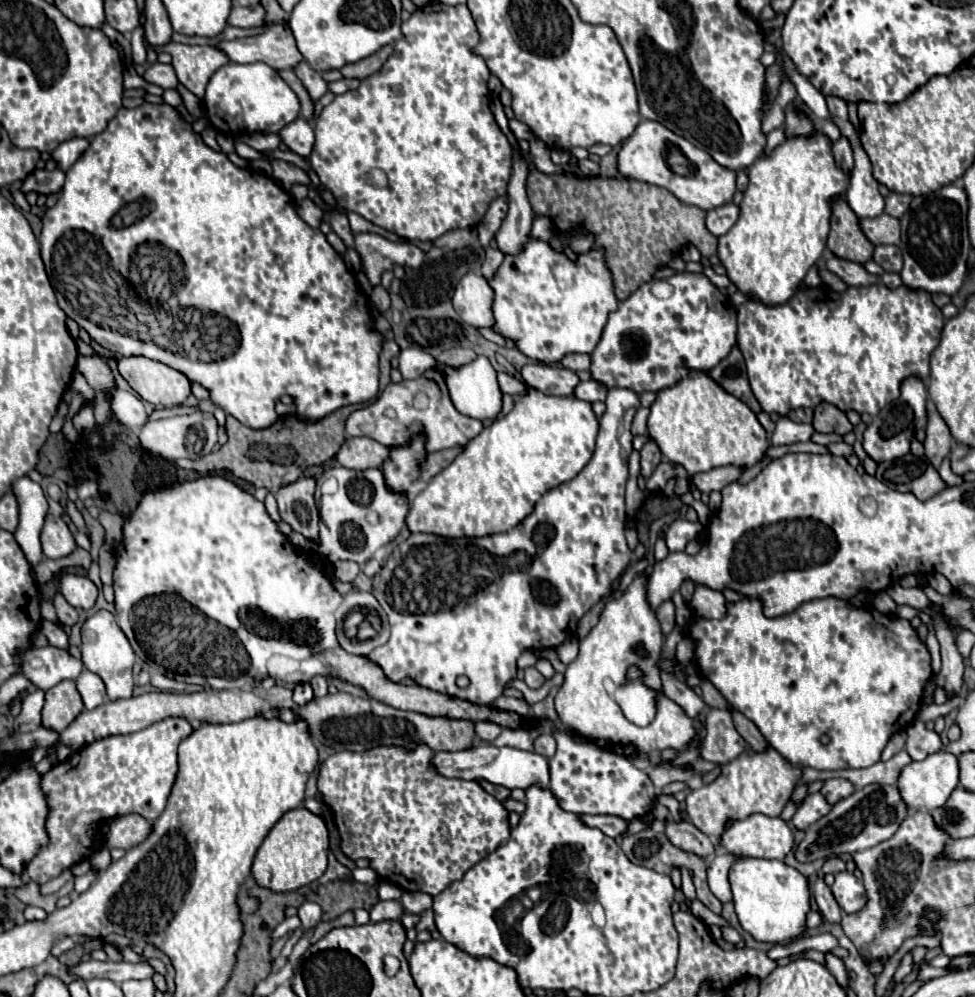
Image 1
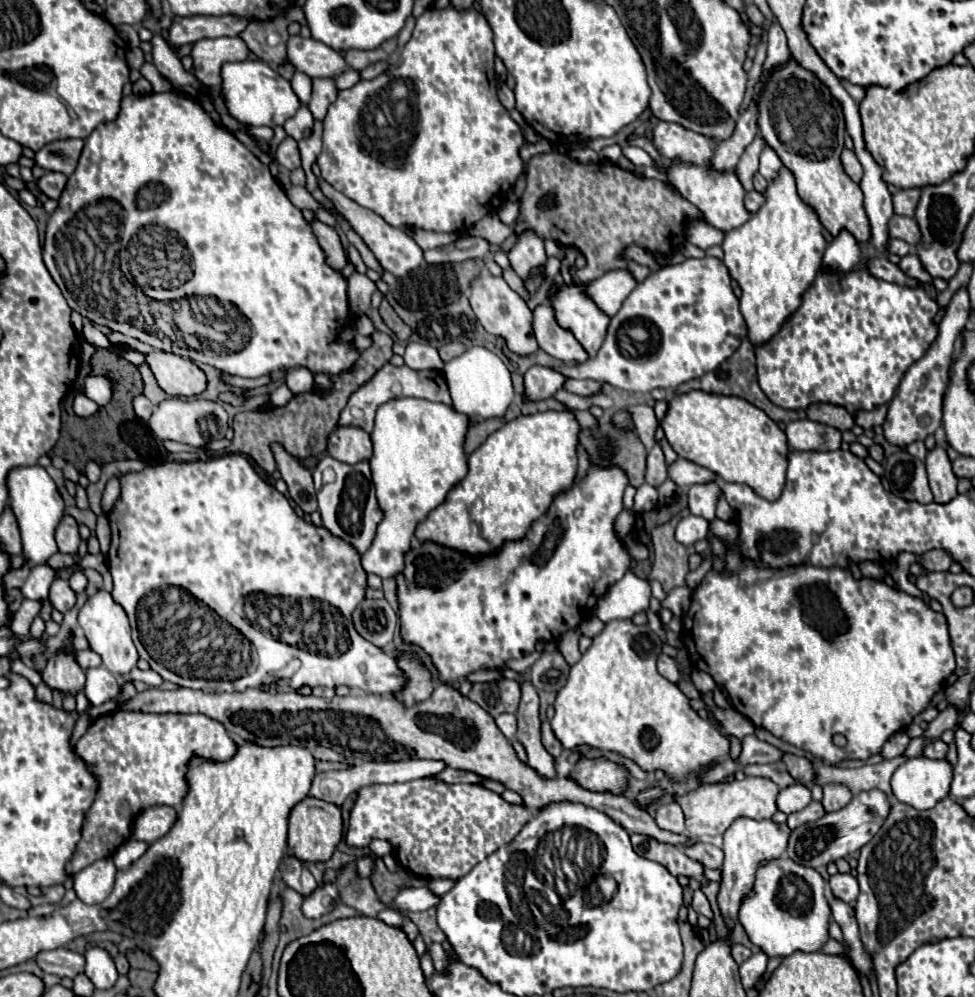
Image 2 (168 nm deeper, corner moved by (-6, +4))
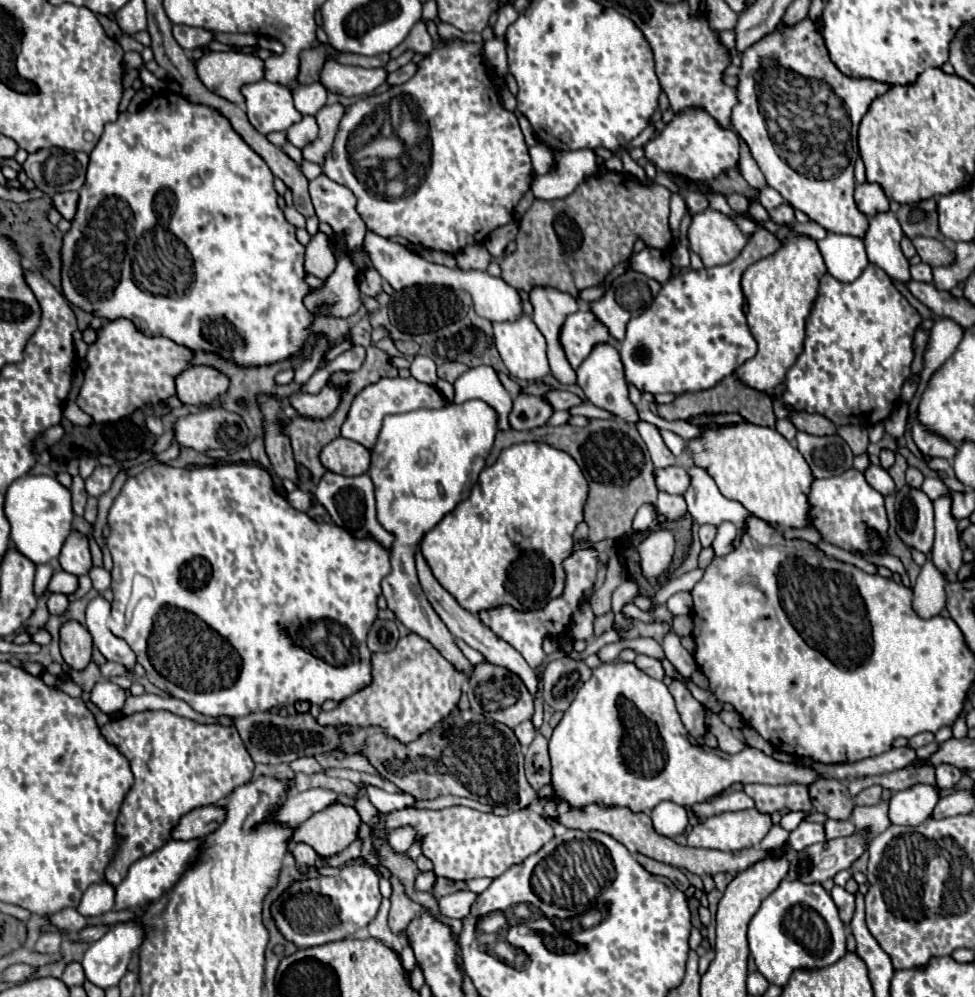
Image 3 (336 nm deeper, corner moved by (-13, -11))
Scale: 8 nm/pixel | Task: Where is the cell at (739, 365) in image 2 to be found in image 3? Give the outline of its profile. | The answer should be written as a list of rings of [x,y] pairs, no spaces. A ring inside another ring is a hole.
[[[732,373],[728,379],[722,379],[716,387],[706,389],[706,391],[694,391],[694,393],[684,393],[678,395],[672,403],[668,405],[658,405],[658,415],[666,421],[676,421],[676,419],[690,419],[694,415],[700,413],[738,413],[742,415],[746,421],[756,423],[756,425],[764,425],[764,427],[776,427],[776,417],[772,411],[772,399],[758,389],[748,387],[746,383],[740,381],[740,377],[736,373]]]

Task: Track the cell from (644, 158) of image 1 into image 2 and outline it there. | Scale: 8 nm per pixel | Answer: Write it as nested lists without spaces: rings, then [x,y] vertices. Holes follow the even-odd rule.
[[[673,160],[667,166],[665,174],[669,176],[671,184],[679,190],[679,194],[699,208],[705,224],[709,224],[721,232],[731,232],[749,220],[751,214],[745,210],[745,204],[743,204],[745,190],[741,186],[741,182],[737,180],[735,172],[709,172],[709,166],[695,166],[695,164],[685,164],[685,162]]]

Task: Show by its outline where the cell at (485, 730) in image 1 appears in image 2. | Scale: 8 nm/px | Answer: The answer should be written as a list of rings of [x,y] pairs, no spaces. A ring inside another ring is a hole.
[[[501,714],[495,718],[497,726],[501,728],[501,732],[507,736],[507,738],[513,738],[515,732],[517,732],[517,718],[515,714]]]

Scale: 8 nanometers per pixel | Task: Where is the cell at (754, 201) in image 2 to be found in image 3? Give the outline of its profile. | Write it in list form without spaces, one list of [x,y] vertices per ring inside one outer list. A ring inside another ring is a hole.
[[[780,205],[780,207],[772,209],[772,211],[768,211],[768,215],[770,215],[770,221],[774,221],[774,223],[778,223],[778,225],[794,223],[794,221],[796,221],[796,219],[794,219],[794,209],[792,209],[790,205]]]

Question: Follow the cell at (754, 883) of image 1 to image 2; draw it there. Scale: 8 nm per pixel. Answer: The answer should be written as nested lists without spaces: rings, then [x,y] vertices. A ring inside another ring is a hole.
[[[787,856],[771,860],[757,870],[755,894],[743,900],[739,922],[749,940],[769,958],[789,956],[795,950],[817,952],[829,940],[831,908],[825,898],[825,882],[815,868],[793,864]]]

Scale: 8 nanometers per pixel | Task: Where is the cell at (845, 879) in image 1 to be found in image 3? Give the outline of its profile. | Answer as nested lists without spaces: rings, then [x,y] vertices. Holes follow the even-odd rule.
[[[834,887],[830,891],[830,895],[832,895],[832,899],[834,899],[834,903],[836,903],[838,911],[840,911],[840,919],[848,925],[852,915],[854,915],[854,899],[856,897],[852,893],[848,893],[844,887]]]

